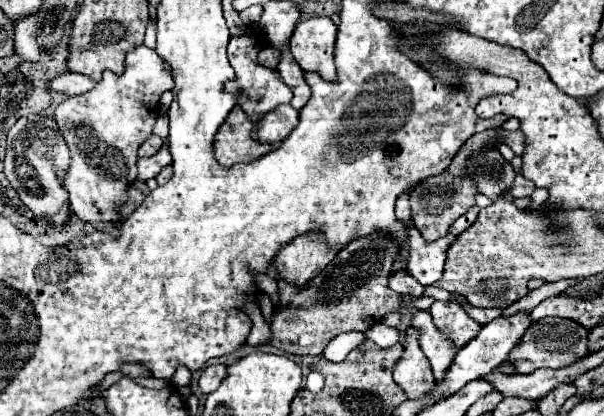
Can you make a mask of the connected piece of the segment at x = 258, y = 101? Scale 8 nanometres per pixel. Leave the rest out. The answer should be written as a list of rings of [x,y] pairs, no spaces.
[[[252,35],[230,37],[230,45],[228,45],[228,59],[230,59],[230,65],[236,71],[236,79],[228,81],[226,89],[228,91],[240,91],[238,105],[246,111],[246,115],[270,113],[280,103],[290,103],[290,99],[292,99],[292,91],[284,85],[284,81],[280,81],[280,75],[276,71],[266,69],[266,67],[256,63],[256,55],[258,55],[258,51],[262,47],[264,47],[262,39],[260,37],[252,37]]]

